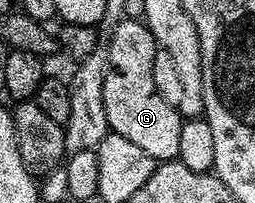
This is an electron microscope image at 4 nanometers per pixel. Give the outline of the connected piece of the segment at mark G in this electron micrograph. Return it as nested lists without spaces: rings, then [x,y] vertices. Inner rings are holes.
[[[125,18],[110,32],[106,42],[108,51],[108,71],[102,88],[102,100],[106,104],[106,120],[108,129],[118,136],[126,136],[138,148],[144,149],[146,156],[156,159],[157,163],[170,162],[178,159],[178,143],[182,136],[182,119],[179,112],[166,104],[163,94],[158,89],[156,78],[156,54],[158,47],[154,36],[148,31],[143,21]]]

